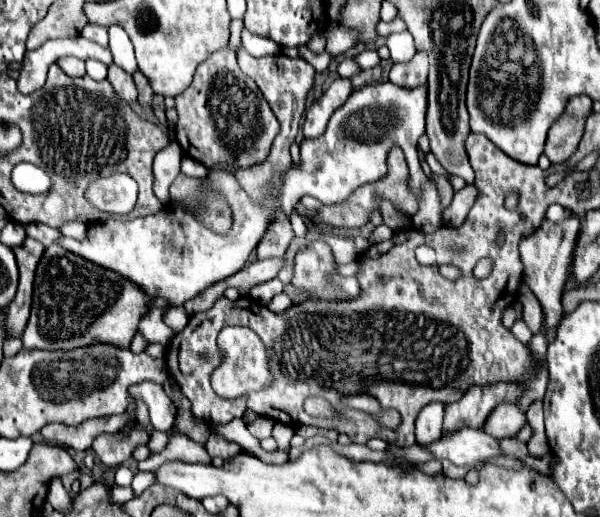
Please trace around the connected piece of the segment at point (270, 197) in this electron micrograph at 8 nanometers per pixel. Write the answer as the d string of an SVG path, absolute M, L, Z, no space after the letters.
M374 83L374 85L366 85L358 91L354 91L350 95L350 99L330 117L326 131L314 139L314 141L302 141L299 144L294 140L290 146L292 154L292 167L288 167L282 175L282 187L278 189L274 183L266 185L266 193L260 201L254 201L240 185L238 181L230 175L230 173L222 173L222 171L212 171L208 173L208 187L210 189L218 189L220 193L226 195L230 207L232 207L232 215L234 215L234 225L226 235L218 235L210 229L206 229L188 209L180 207L180 205L172 205L168 203L164 213L158 215L148 215L142 219L130 219L130 221L120 221L120 219L106 219L98 225L90 227L90 233L86 239L76 241L76 239L60 239L60 245L104 269L112 269L116 273L120 273L122 277L126 277L128 281L132 281L134 285L138 285L148 297L152 299L166 299L170 307L178 307L184 301L196 297L200 291L204 291L206 287L214 285L216 281L222 281L230 275L234 275L236 271L240 271L244 267L244 263L248 261L250 253L258 247L260 239L264 237L264 233L268 231L270 223L274 221L274 215L278 211L282 211L286 217L290 217L290 213L294 211L294 205L298 203L300 197L304 195L312 195L316 199L320 199L324 205L332 205L332 203L340 203L346 201L348 195L358 189L364 183L372 183L378 181L380 177L386 175L386 153L388 149L398 143L406 155L409 168L409 185L411 191L418 197L419 209L414 215L414 225L416 229L424 229L424 233L432 233L441 227L441 219L443 208L436 187L424 171L420 167L420 159L418 159L418 139L424 133L424 109L426 109L426 97L424 97L424 87L420 89L400 89L398 85L392 83Z

